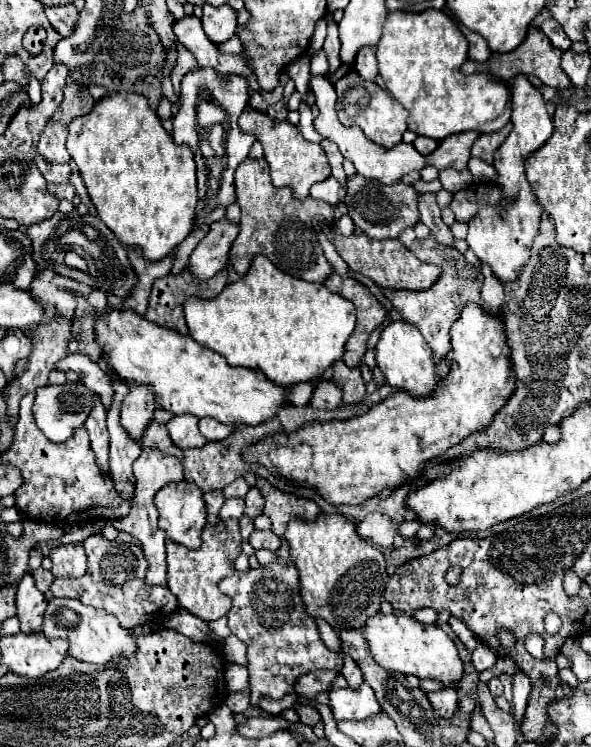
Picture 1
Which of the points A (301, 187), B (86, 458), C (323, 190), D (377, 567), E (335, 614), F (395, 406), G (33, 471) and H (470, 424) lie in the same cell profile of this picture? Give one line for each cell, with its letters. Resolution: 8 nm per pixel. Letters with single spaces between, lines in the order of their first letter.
A
B G
C
D E
F H

